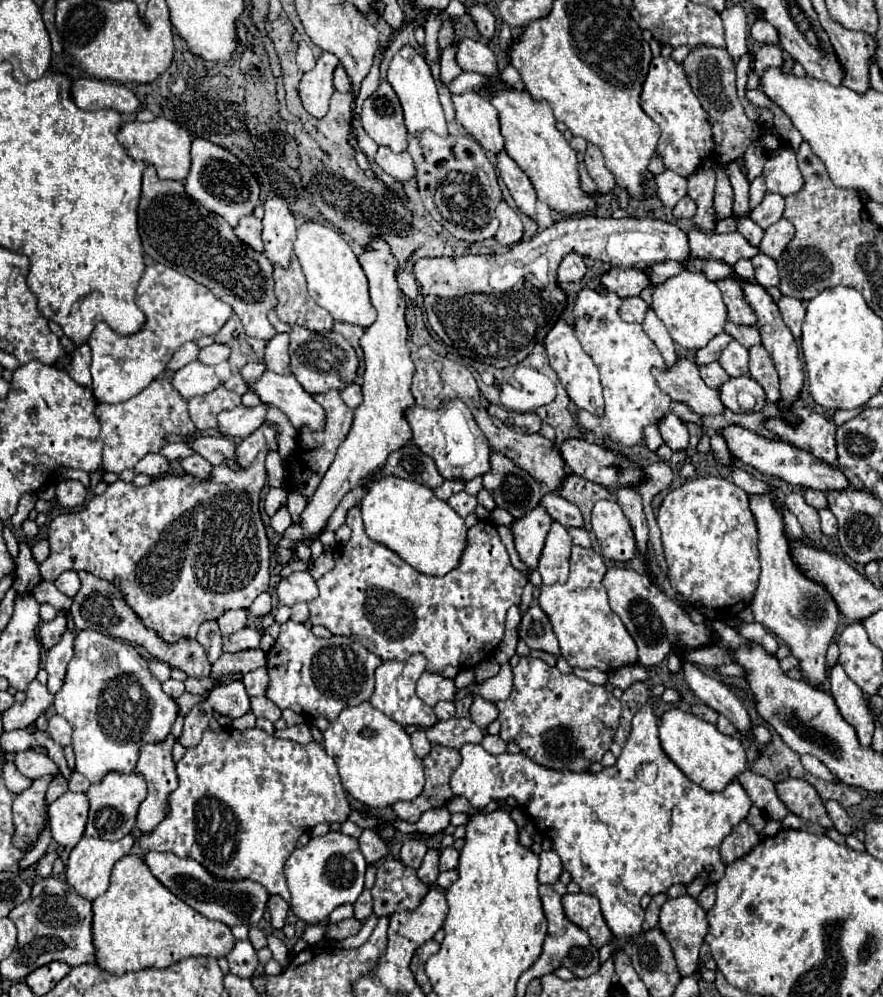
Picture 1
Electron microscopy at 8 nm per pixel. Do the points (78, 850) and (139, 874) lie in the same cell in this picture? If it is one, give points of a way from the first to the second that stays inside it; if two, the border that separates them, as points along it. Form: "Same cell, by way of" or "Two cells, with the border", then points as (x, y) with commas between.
Two cells, with the border (92, 901), (104, 894), (110, 887), (110, 878), (116, 862), (126, 856), (126, 854), (134, 851)

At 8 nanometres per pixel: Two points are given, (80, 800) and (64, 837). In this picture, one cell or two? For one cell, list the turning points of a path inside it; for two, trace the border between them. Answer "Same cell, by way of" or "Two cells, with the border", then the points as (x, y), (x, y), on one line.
Same cell, by way of (73, 816)

